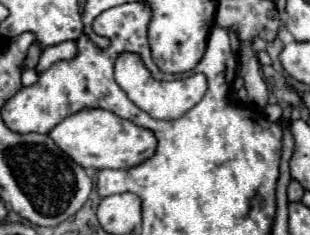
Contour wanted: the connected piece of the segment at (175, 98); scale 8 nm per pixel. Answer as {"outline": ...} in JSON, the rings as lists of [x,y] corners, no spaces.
{"outline":[[[122,55],[116,61],[114,75],[118,85],[128,93],[132,103],[136,103],[142,111],[156,119],[178,119],[184,115],[188,109],[192,109],[202,97],[204,97],[204,87],[206,81],[192,81],[190,77],[184,81],[156,81],[152,75],[146,71],[146,67],[140,63],[138,55]]]}

